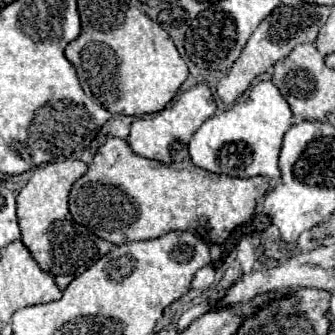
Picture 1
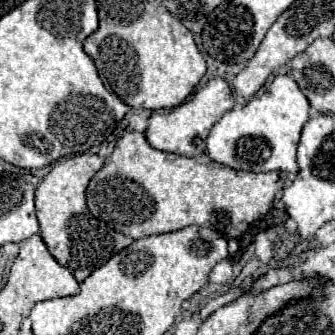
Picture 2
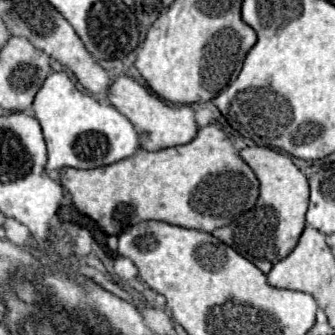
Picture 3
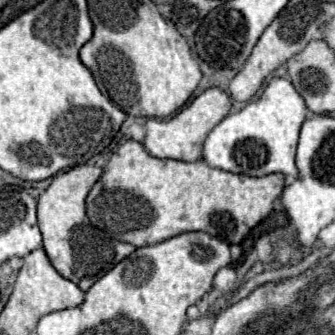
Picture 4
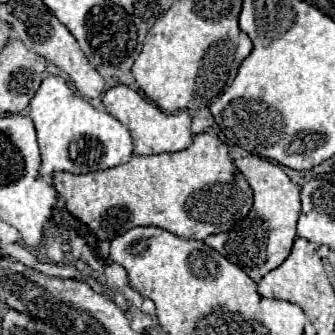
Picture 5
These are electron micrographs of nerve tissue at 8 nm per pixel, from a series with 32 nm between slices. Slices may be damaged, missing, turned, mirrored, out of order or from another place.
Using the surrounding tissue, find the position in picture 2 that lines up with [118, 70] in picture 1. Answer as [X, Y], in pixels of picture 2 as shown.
[137, 64]

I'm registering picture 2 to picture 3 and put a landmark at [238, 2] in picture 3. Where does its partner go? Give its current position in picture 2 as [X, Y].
[100, 10]

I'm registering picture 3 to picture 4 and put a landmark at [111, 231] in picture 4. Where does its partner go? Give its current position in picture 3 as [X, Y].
[236, 214]

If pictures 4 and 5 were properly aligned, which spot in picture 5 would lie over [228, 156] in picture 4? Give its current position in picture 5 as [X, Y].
[107, 152]

